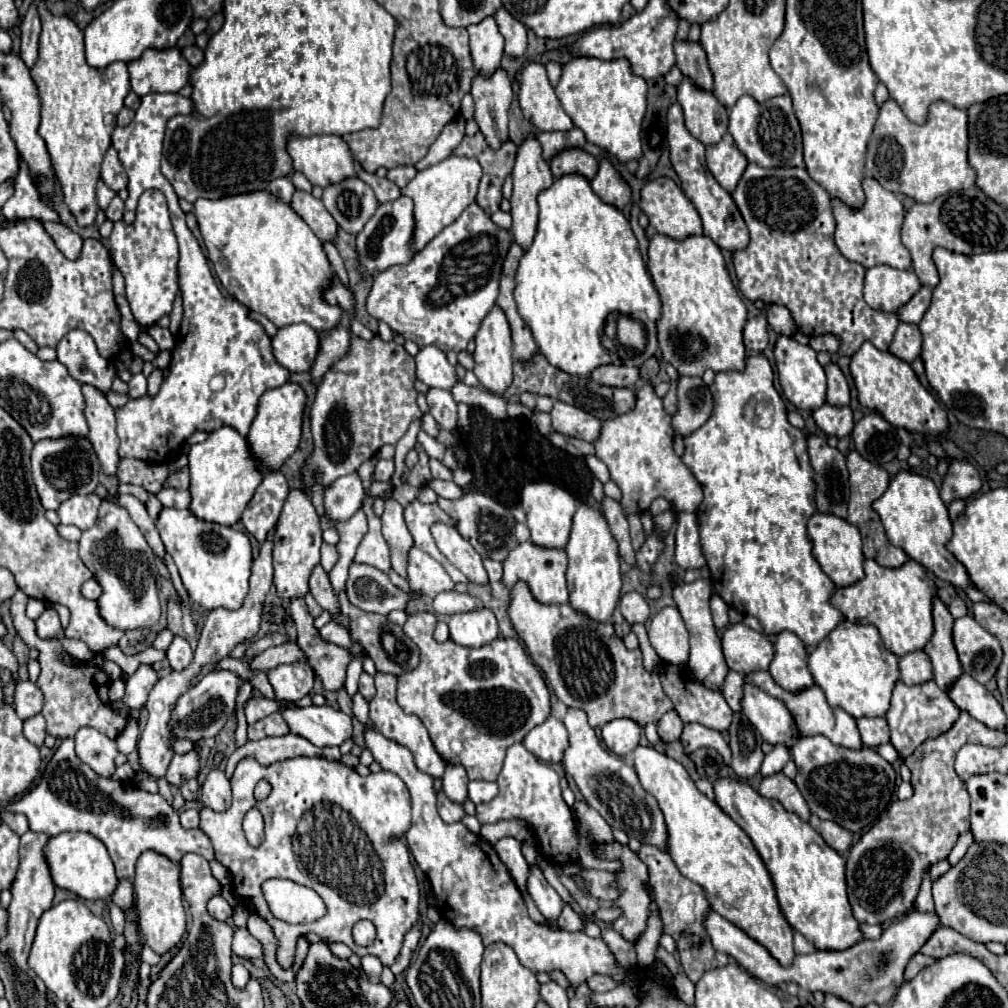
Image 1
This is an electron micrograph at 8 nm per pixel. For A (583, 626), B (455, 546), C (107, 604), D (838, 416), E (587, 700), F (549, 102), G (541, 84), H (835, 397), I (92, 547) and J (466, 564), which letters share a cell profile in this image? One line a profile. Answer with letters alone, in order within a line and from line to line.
A E
B J
C I
D
F G
H

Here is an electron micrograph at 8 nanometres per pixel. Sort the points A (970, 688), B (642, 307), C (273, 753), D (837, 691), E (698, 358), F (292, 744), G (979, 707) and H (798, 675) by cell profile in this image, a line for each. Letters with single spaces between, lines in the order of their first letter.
A G
B
C F
D
E
H

